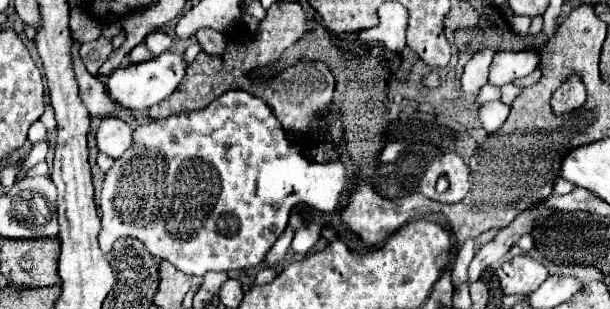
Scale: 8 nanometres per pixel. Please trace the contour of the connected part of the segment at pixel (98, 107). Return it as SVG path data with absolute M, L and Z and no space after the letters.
M72 39L70 55L72 55L72 63L74 63L76 81L78 81L78 87L80 87L80 99L84 101L84 105L88 107L88 111L90 111L92 117L108 117L108 115L114 115L114 111L120 109L120 105L116 105L108 97L102 81L96 75L88 73L88 69L84 67L84 63L80 59L80 53L78 53L80 51L80 45L82 45L80 41Z

